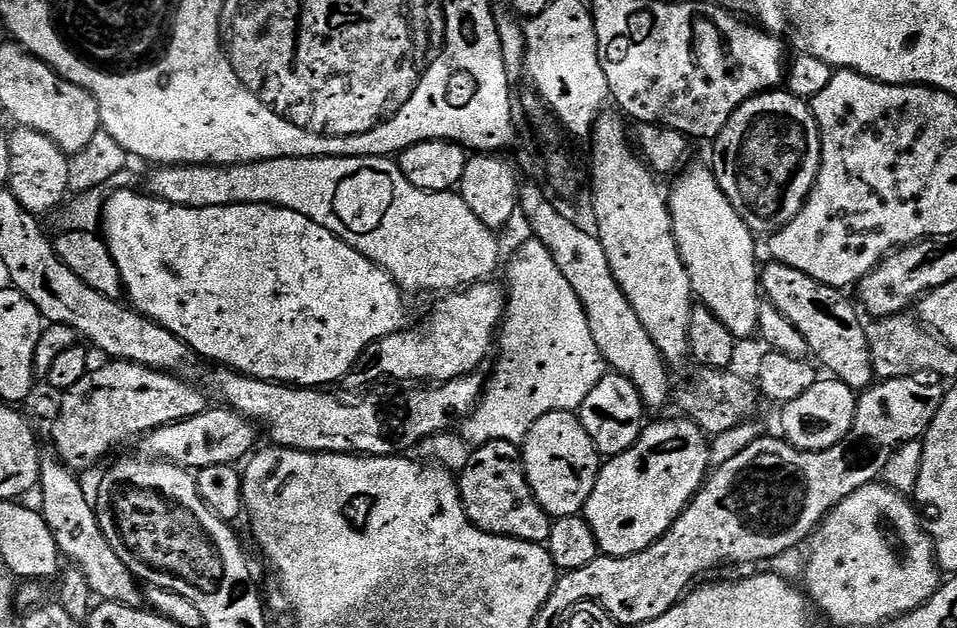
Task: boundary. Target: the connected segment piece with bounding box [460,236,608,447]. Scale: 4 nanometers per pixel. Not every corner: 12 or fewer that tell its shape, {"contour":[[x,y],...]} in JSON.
{"contour":[[546,246],[504,266],[496,366],[460,435],[521,445],[608,367]]}

